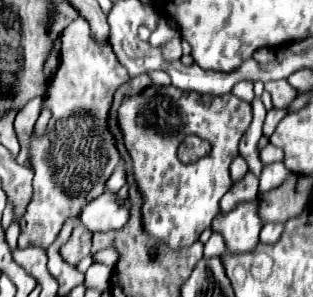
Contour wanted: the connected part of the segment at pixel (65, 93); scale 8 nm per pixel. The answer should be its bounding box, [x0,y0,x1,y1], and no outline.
[18,16,130,248]

